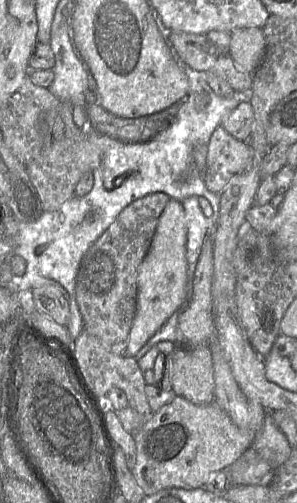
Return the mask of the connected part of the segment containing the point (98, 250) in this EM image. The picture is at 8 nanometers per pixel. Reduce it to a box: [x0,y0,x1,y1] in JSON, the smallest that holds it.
[75,192,170,355]

